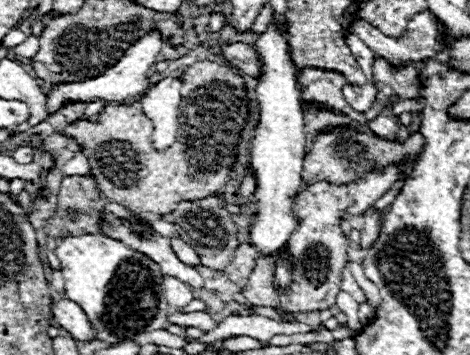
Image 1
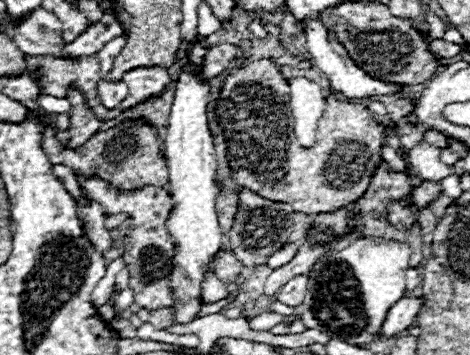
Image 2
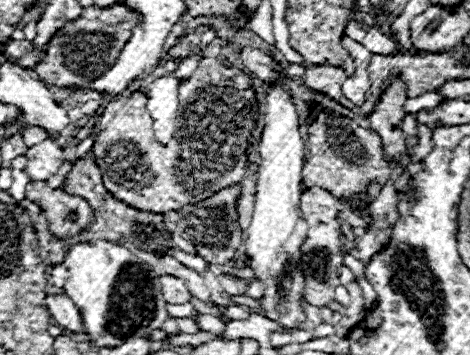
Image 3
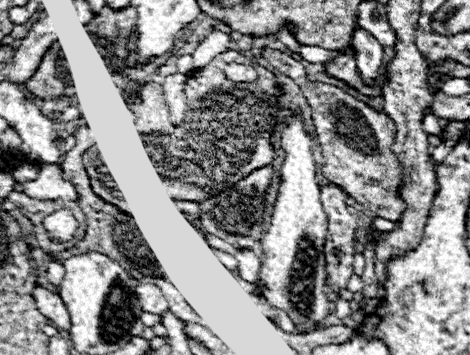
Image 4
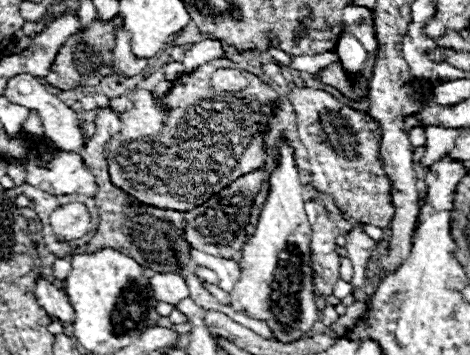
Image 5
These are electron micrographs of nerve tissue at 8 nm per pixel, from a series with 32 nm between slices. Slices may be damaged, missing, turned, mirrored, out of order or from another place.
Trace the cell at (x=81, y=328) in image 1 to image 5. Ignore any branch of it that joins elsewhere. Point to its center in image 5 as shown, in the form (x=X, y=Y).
(x=57, y=304)

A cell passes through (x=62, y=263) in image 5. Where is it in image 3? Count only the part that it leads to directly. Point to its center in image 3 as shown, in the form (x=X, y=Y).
(x=58, y=276)

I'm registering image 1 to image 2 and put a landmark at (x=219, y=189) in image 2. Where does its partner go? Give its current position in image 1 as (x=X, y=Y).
(x=250, y=189)

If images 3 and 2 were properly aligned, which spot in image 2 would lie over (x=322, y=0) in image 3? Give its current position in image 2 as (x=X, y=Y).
(x=147, y=0)

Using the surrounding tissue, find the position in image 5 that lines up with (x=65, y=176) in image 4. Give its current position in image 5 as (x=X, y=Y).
(x=82, y=167)

